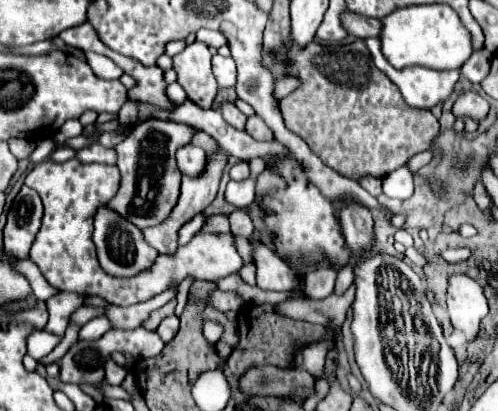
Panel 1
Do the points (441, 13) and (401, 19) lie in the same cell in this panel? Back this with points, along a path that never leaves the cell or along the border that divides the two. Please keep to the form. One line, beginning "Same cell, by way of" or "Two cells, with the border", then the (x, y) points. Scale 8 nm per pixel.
Same cell, by way of (421, 15)

